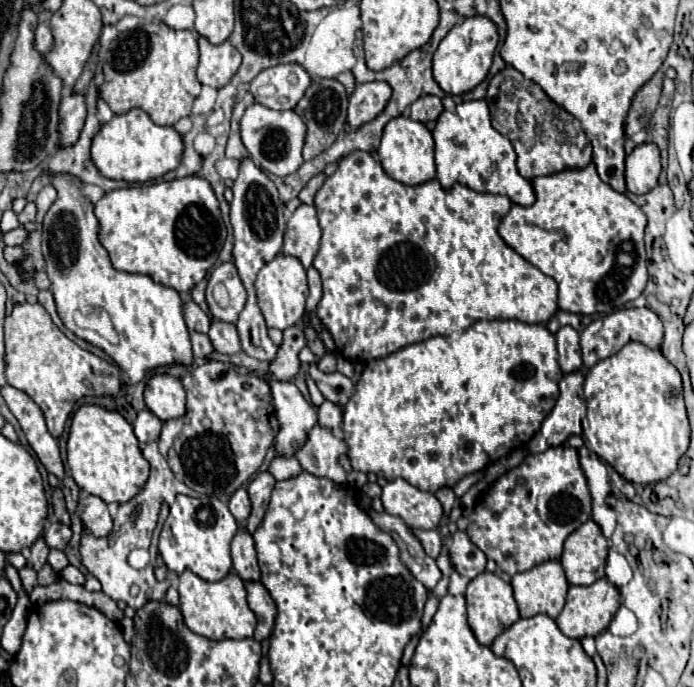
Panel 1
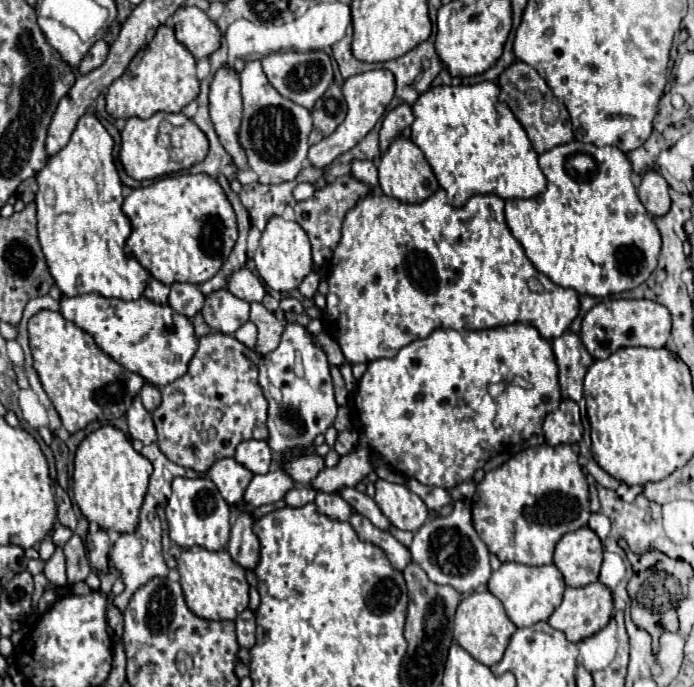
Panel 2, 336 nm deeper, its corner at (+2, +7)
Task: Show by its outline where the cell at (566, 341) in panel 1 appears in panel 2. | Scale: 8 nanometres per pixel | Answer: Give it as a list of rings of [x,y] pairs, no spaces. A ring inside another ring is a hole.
[[[569,330],[553,340],[553,352],[559,366],[559,384],[563,398],[579,402],[584,397],[583,378],[587,368],[593,364],[593,358],[585,350],[581,338]]]

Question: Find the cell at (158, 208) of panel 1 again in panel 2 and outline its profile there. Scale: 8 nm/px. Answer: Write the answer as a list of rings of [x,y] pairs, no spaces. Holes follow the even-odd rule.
[[[174,174],[147,188],[137,188],[125,198],[123,212],[133,226],[127,252],[167,286],[173,282],[207,282],[217,274],[237,242],[237,216],[231,202],[219,182],[207,174]]]

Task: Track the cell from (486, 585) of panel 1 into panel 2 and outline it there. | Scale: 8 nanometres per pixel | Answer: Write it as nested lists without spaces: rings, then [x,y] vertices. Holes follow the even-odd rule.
[[[475,592],[461,600],[455,614],[455,642],[485,666],[497,664],[515,632],[515,624],[505,614],[503,604],[491,592]]]

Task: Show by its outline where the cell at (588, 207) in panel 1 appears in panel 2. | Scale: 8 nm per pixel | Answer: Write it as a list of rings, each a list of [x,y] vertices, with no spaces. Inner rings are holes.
[[[573,140],[569,144],[561,144],[549,152],[543,152],[539,156],[539,166],[549,180],[547,190],[533,202],[505,202],[507,224],[513,236],[521,242],[525,256],[533,262],[533,266],[541,274],[549,276],[555,284],[597,298],[633,290],[643,284],[657,268],[661,236],[653,218],[639,202],[637,188],[631,182],[633,168],[627,154],[617,146],[597,148],[593,144]]]

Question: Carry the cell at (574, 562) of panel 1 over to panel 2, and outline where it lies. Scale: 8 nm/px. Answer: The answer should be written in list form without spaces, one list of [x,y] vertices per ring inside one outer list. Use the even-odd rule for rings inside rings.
[[[589,526],[565,534],[555,546],[553,564],[561,570],[567,586],[579,588],[597,582],[601,562],[603,546]]]

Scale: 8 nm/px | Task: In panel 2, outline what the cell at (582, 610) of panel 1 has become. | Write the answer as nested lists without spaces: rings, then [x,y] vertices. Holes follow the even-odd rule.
[[[593,582],[593,584],[581,586],[581,588],[571,588],[571,586],[565,588],[563,602],[551,614],[549,624],[555,630],[561,630],[567,636],[567,640],[581,642],[581,640],[593,636],[595,632],[599,632],[611,620],[611,616],[613,616],[613,600],[611,600],[609,588],[605,588],[601,582]]]

